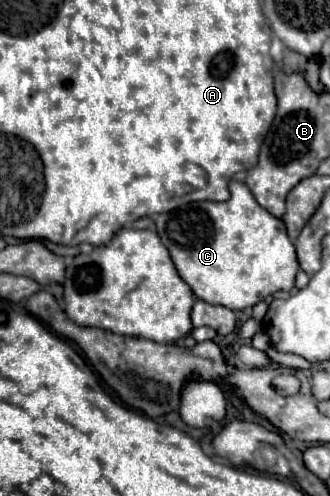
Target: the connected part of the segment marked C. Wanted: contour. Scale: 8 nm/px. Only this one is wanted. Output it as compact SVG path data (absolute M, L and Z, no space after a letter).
M230 182L230 198L226 202L192 202L178 210L160 214L156 218L156 232L162 244L168 248L172 262L182 276L182 280L192 288L198 300L208 304L220 304L230 310L244 310L262 302L266 296L284 290L290 292L294 288L298 258L294 244L286 234L286 226L280 218L266 212L246 188L244 182Z

